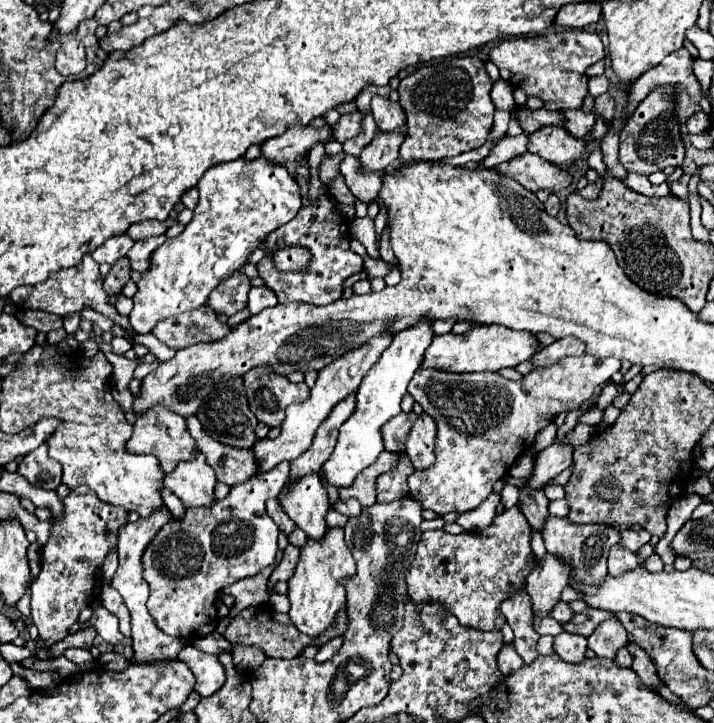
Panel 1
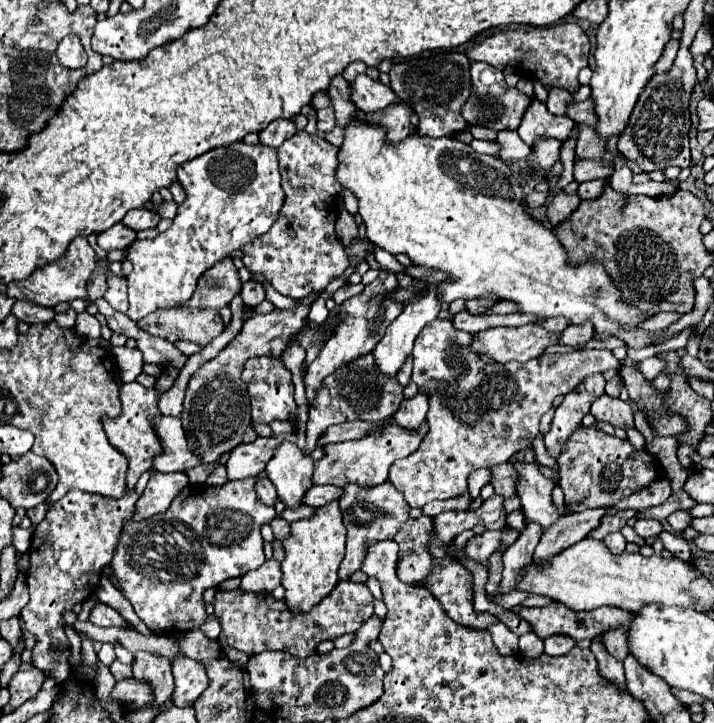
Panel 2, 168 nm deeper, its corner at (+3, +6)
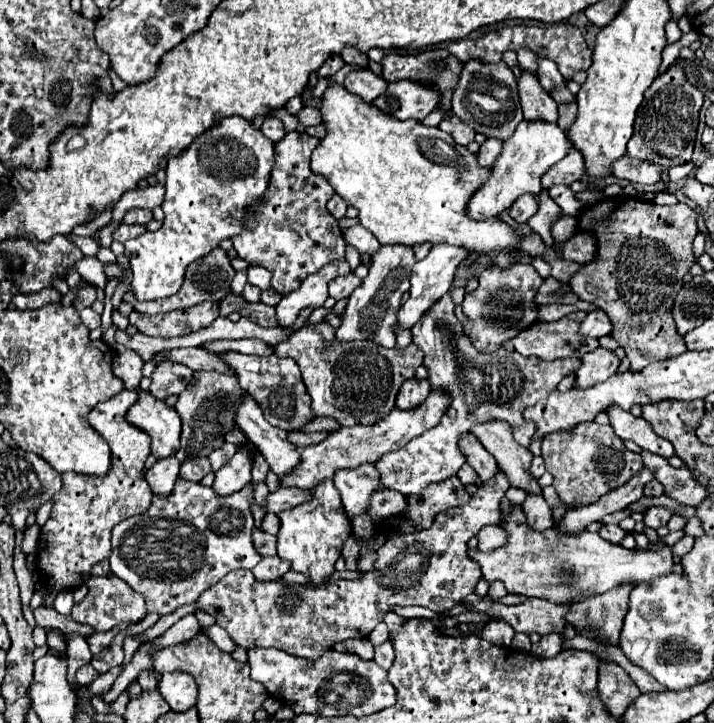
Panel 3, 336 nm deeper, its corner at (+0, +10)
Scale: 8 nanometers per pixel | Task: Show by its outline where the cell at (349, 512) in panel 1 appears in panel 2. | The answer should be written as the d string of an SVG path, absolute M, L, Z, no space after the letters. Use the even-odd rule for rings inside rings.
M313 485L311 493L307 493L307 505L313 505L313 507L323 507L331 501L339 501L343 495L343 489L341 487L335 487L335 485Z

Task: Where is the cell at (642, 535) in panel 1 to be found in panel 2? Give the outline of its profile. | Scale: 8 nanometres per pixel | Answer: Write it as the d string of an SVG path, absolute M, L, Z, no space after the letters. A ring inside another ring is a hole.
M637 519L637 523L635 523L633 529L635 529L635 533L637 533L639 537L649 539L649 537L657 537L663 527L661 527L661 523L655 521L655 519Z

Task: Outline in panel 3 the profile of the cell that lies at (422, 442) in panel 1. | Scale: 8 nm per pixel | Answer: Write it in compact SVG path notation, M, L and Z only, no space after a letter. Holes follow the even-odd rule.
M412 377L410 381L402 383L402 389L398 391L396 407L398 409L414 409L418 407L430 393L430 381Z

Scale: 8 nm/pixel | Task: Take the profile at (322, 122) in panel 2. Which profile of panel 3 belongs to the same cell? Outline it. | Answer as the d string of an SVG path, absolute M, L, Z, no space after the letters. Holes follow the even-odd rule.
M302 107L298 113L296 113L298 121L304 125L304 127L310 127L310 125L320 125L320 111L314 109L314 107Z

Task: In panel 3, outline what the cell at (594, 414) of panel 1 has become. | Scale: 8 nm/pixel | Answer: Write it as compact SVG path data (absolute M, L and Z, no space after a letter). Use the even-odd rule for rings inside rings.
M618 407L610 409L608 417L610 417L610 425L614 427L614 433L620 439L624 439L624 441L630 439L636 445L640 445L644 451L656 453L666 459L674 455L674 447L670 445L670 441L658 437L652 431L652 425L648 421L644 421L642 417L634 417L632 413L626 413L624 409L618 409Z

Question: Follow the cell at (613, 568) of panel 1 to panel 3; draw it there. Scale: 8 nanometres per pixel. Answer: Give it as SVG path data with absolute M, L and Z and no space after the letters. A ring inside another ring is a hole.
M604 525L598 533L610 543L620 543L624 539L624 535L626 535L626 531L622 531L618 525Z

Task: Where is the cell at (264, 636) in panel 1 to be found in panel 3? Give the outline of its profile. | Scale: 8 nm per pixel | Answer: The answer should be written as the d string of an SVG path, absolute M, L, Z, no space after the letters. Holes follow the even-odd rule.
M498 471L492 479L478 485L478 491L472 493L470 501L448 509L446 513L440 513L432 525L432 529L426 531L414 531L404 533L400 537L390 537L386 545L378 549L378 557L374 561L374 569L360 573L358 579L346 581L334 581L334 583L322 583L322 585L286 585L282 579L278 581L256 581L252 571L234 571L222 577L216 585L206 589L198 601L196 609L204 609L210 613L216 623L228 631L228 635L234 639L234 643L242 649L254 649L254 647L274 647L282 649L288 655L304 657L310 661L316 661L322 657L324 651L332 649L334 643L346 641L346 639L364 639L372 633L372 629L384 621L384 615L390 613L398 605L420 605L428 607L436 613L452 609L462 597L474 593L478 581L481 579L479 565L474 561L466 561L466 543L480 531L480 527L498 523L500 517L500 501L504 493L508 491L510 483L502 471Z

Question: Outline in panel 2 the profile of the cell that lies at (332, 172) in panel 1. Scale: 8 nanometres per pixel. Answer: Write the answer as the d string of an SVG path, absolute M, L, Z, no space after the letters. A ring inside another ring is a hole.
M297 131L277 149L277 155L287 205L283 205L279 221L265 235L259 235L251 245L243 247L243 263L251 273L261 273L281 295L303 299L323 293L349 267L345 247L335 235L335 195L343 189L337 181L339 147L323 141L321 135Z

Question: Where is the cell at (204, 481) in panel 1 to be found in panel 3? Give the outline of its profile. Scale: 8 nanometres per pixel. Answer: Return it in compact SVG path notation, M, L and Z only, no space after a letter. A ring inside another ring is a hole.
M150 391L138 393L136 403L126 411L126 421L150 435L156 459L170 457L180 447L180 417L176 409L156 399Z

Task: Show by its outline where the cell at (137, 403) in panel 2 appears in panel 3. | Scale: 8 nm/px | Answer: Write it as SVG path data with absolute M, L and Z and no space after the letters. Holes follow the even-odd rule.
M122 391L122 393L114 395L112 399L98 403L88 415L88 423L92 425L92 429L96 429L110 447L110 453L112 453L110 471L104 477L90 477L90 475L82 475L82 473L62 473L62 489L52 499L50 519L42 527L40 543L38 543L38 563L36 565L38 565L38 571L42 573L42 583L44 583L44 587L54 585L54 593L50 593L46 597L44 605L52 607L52 601L54 601L58 591L76 589L82 583L86 583L90 577L90 569L98 561L110 557L110 531L112 531L112 527L118 525L120 521L132 517L132 515L144 513L150 507L152 489L144 481L144 461L150 455L150 437L146 433L140 433L140 429L130 425L124 417L126 409L136 401L136 397L138 397L138 391Z

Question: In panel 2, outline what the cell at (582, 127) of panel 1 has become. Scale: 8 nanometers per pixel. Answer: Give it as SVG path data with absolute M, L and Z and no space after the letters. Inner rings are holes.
M551 89L549 91L549 101L547 101L547 109L553 115L567 115L567 105L573 103L571 93L563 93L563 89Z

